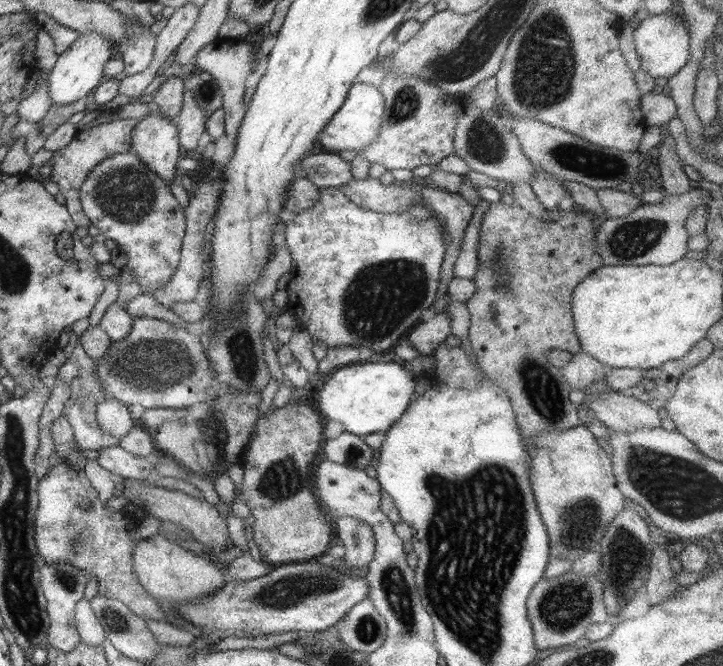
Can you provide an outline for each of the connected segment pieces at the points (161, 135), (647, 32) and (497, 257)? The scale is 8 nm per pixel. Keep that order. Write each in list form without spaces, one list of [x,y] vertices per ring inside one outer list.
[[[150,112],[131,131],[131,152],[137,155],[167,186],[173,182],[179,158],[179,140],[174,120]]]
[[[678,10],[648,16],[633,29],[632,35],[640,70],[649,74],[653,79],[665,78],[668,80],[689,60],[688,30]]]
[[[501,202],[489,203],[487,210],[483,212],[481,227],[477,236],[477,248],[476,248],[476,259],[477,259],[477,272],[472,278],[474,286],[473,294],[465,300],[463,303],[466,306],[469,316],[469,328],[467,332],[467,339],[473,349],[476,356],[476,363],[493,384],[497,385],[501,391],[505,391],[507,399],[511,401],[511,408],[513,409],[514,416],[516,417],[516,424],[519,428],[521,437],[523,440],[533,440],[534,437],[539,437],[542,433],[555,433],[574,428],[580,424],[578,420],[578,414],[576,412],[577,406],[569,401],[567,395],[571,388],[563,376],[561,376],[560,368],[549,364],[546,359],[546,353],[551,348],[557,350],[567,350],[571,353],[579,353],[581,351],[581,345],[577,341],[577,335],[573,328],[573,319],[570,309],[570,300],[573,289],[585,276],[590,272],[593,272],[596,268],[601,266],[601,258],[597,256],[597,246],[595,246],[595,230],[590,220],[584,216],[584,212],[578,211],[559,211],[559,210],[545,210],[545,215],[548,216],[547,221],[539,221],[533,219],[525,209],[521,206],[517,206],[515,203],[509,206],[501,204]]]

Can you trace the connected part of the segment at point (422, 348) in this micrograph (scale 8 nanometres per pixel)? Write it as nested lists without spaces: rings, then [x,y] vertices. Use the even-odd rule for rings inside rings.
[[[444,308],[426,322],[416,323],[416,327],[409,333],[407,339],[417,351],[417,356],[423,358],[432,354],[450,333],[450,316]]]

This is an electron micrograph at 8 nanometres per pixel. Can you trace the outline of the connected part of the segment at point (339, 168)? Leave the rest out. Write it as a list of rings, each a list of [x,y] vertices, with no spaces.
[[[337,152],[311,153],[299,162],[303,176],[318,189],[341,188],[341,185],[353,178],[349,163],[339,157]]]

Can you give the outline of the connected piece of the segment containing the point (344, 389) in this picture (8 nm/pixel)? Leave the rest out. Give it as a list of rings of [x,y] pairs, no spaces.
[[[355,362],[337,368],[321,378],[317,404],[321,418],[338,422],[345,432],[363,438],[368,434],[386,432],[405,413],[413,400],[415,376],[395,362]]]

